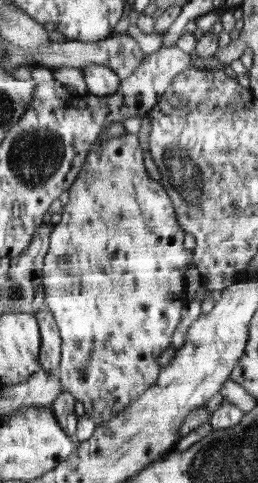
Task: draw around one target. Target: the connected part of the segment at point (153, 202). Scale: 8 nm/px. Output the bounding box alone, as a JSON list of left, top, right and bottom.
[42,131,194,425]

